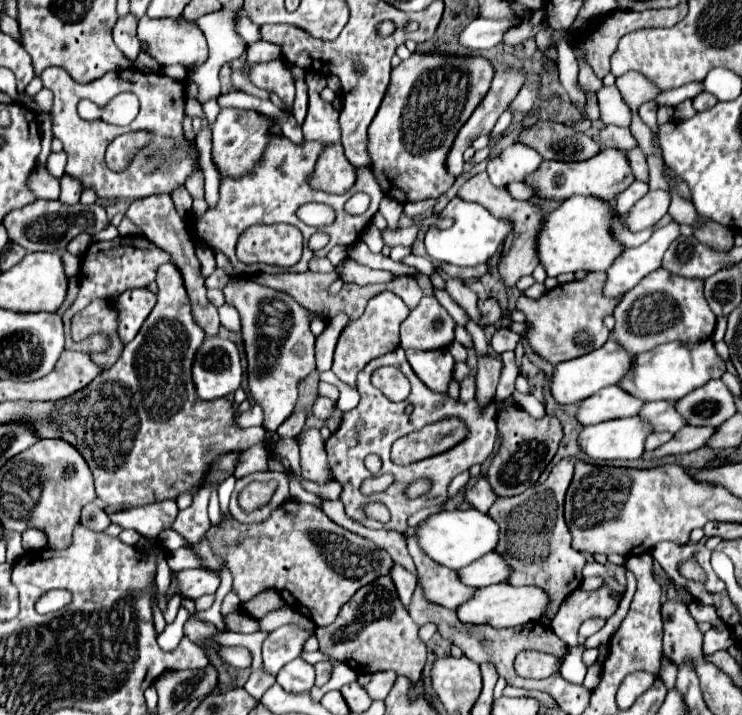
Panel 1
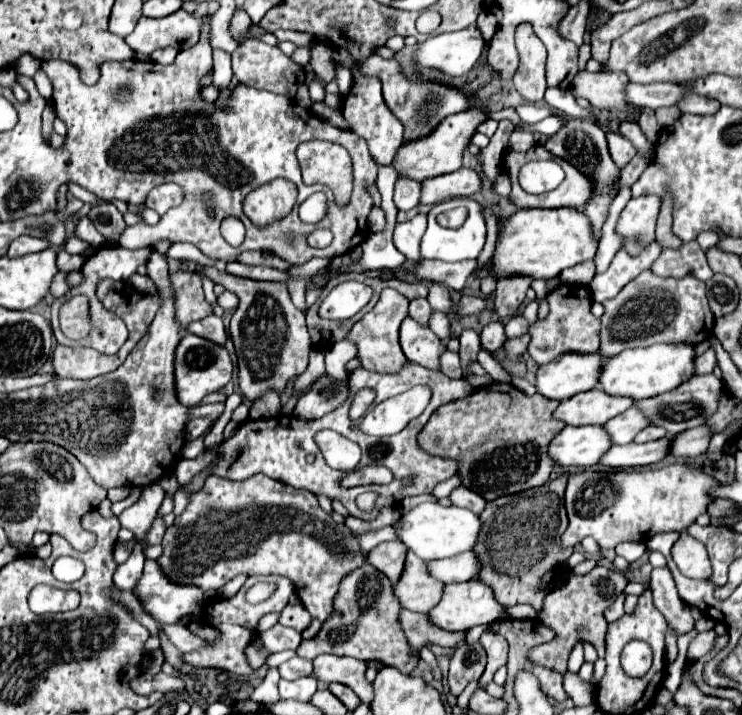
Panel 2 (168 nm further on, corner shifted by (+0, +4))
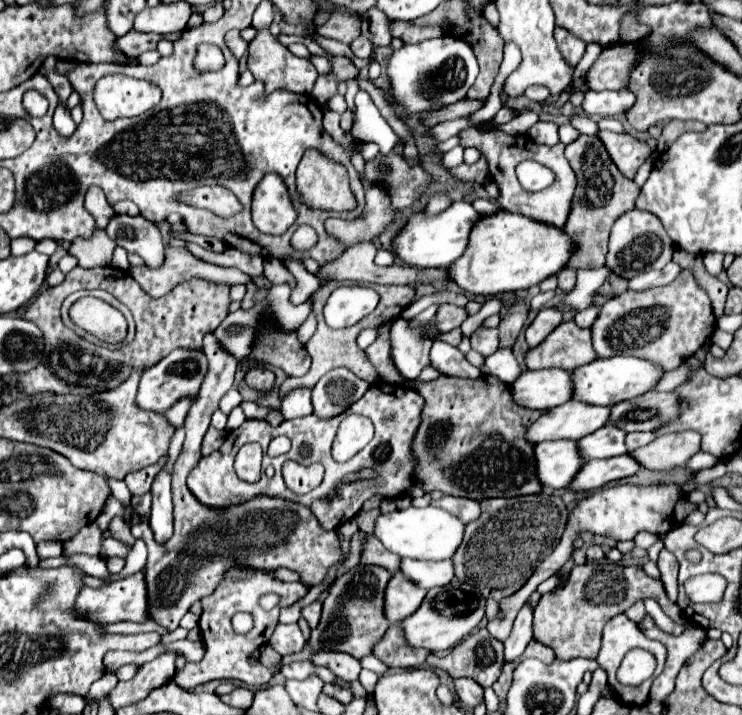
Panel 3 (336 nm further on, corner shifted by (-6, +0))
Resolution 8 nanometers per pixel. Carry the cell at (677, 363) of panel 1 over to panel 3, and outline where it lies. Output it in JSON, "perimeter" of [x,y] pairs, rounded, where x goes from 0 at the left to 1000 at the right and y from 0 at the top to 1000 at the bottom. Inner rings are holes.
{"perimeter":[[[854,498],[803,501],[798,509],[790,509],[787,515],[776,515],[771,520],[774,520],[774,543],[776,543],[774,557],[806,568],[827,568],[833,562],[865,554],[873,545],[879,545],[895,526],[889,509],[868,501],[854,501]]]}

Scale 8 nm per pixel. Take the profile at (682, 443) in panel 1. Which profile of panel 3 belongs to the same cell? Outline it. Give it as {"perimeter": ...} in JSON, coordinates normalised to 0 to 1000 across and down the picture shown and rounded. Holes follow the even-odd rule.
{"perimeter":[[[838,635],[830,641],[811,641],[811,643],[795,643],[787,649],[787,655],[776,663],[776,671],[771,671],[774,685],[801,685],[809,683],[825,671],[846,669],[865,657],[865,649],[854,643],[849,635]]]}

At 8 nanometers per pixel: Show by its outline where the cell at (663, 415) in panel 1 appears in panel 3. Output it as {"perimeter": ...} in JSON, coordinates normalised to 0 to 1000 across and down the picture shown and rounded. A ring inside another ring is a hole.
{"perimeter":[[[817,593],[814,599],[806,599],[803,604],[782,613],[782,629],[787,643],[798,641],[825,641],[844,635],[841,621],[844,604],[827,593]]]}

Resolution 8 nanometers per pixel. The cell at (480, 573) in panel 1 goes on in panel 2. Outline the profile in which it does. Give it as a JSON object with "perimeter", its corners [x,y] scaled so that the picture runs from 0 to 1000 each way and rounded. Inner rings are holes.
{"perimeter":[[[623,772],[601,783],[580,783],[574,786],[574,794],[580,797],[580,806],[585,806],[588,811],[606,817],[606,814],[628,814],[642,808],[647,789],[639,772]]]}

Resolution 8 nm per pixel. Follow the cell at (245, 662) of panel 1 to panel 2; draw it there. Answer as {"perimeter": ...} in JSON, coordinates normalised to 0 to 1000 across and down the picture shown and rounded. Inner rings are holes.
{"perimeter":[[[243,870],[237,873],[218,873],[216,876],[218,887],[224,887],[224,892],[243,909],[243,912],[259,912],[267,909],[275,901],[275,892],[261,890],[251,876],[245,876]]]}

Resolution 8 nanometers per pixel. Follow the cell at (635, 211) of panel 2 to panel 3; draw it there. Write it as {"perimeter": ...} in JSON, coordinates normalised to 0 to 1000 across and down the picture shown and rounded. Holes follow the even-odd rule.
{"perimeter":[[[854,291],[849,297],[841,297],[822,322],[822,352],[817,358],[817,372],[822,372],[827,383],[849,392],[863,380],[879,375],[895,375],[906,364],[906,352],[908,352],[908,338],[895,324],[895,316],[889,313],[887,302],[881,302],[873,294]]]}

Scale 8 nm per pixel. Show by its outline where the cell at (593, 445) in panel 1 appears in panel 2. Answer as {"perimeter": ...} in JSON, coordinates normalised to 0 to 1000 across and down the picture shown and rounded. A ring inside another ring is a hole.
{"perimeter":[[[763,596],[747,610],[739,632],[749,652],[790,655],[806,649],[822,624],[822,610],[811,596]]]}

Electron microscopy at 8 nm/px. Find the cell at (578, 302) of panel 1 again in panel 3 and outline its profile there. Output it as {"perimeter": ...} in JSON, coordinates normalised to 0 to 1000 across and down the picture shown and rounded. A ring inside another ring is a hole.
{"perimeter":[[[774,448],[757,450],[730,481],[712,490],[709,512],[714,517],[760,515],[774,517],[795,509],[806,498],[798,487],[798,462],[782,459]]]}

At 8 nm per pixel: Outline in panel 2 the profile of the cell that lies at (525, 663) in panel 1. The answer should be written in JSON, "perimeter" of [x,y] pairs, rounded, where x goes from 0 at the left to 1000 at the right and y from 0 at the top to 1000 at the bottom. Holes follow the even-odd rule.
{"perimeter":[[[801,792],[801,797],[795,797],[792,803],[763,800],[763,811],[755,811],[749,822],[736,834],[736,845],[730,845],[730,862],[725,862],[730,873],[749,884],[749,890],[744,898],[720,906],[714,912],[714,920],[722,929],[757,943],[763,943],[765,917],[779,898],[795,898],[803,906],[806,920],[814,920],[814,853],[841,828],[844,817],[846,808],[838,800],[827,800],[814,792]]]}

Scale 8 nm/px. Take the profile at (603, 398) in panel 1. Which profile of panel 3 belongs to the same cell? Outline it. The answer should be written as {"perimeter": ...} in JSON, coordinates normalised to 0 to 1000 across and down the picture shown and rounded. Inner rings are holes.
{"perimeter":[[[765,559],[765,565],[741,571],[717,599],[712,599],[712,615],[720,621],[733,615],[771,613],[782,615],[806,599],[817,596],[822,585],[819,568],[798,568],[782,559]]]}

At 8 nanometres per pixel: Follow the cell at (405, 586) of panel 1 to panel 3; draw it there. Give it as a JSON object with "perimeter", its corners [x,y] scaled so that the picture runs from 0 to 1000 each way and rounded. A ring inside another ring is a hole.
{"perimeter":[[[496,752],[488,769],[488,789],[501,789],[501,792],[515,792],[523,800],[534,803],[539,797],[539,778],[534,778],[531,772],[520,769],[518,761],[512,761],[509,752]]]}

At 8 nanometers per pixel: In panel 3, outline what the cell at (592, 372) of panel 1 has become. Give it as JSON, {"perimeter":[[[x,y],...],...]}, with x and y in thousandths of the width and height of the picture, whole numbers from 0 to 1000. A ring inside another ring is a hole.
{"perimeter":[[[739,515],[722,520],[704,520],[687,540],[695,565],[717,573],[739,573],[771,559],[774,531],[771,520],[760,515]]]}

